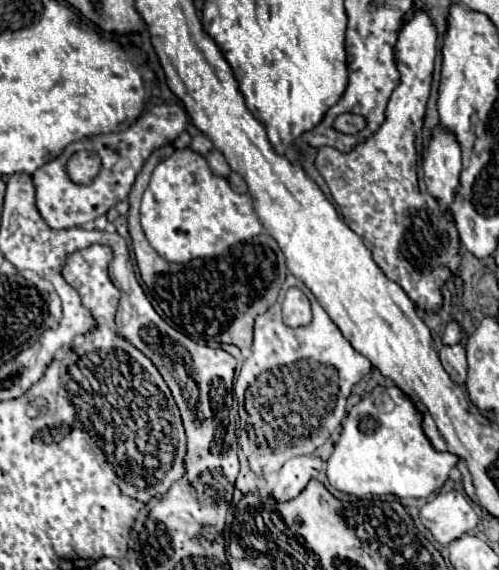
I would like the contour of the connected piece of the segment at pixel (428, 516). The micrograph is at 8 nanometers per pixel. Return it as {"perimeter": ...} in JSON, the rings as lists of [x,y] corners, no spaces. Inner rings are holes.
{"perimeter":[[[449,491],[435,495],[421,507],[421,521],[441,545],[447,545],[475,529],[479,517],[461,493]]]}

